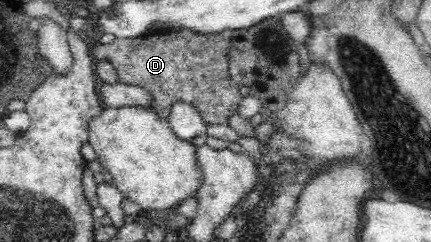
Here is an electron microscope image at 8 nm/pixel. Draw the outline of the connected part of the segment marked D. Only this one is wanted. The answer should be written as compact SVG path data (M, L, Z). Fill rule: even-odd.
M159 31L138 38L115 38L111 43L99 44L90 49L92 57L110 62L116 70L117 81L128 85L143 87L151 95L149 108L161 118L167 117L176 101L188 103L199 110L205 124L228 125L228 119L236 115L240 102L241 87L229 75L228 55L230 41L222 35L197 35L189 31ZM192 86L197 95L179 96L179 89Z

